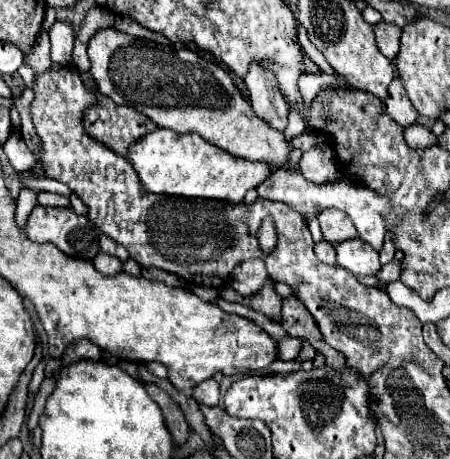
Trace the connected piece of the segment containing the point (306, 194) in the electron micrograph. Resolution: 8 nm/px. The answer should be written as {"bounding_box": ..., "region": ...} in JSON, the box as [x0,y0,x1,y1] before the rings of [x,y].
{"bounding_box":[256,169,392,249],"region":[[[272,169],[270,177],[264,179],[258,187],[256,187],[258,195],[264,199],[272,199],[272,201],[282,201],[286,205],[290,205],[292,209],[296,209],[302,217],[306,219],[314,219],[320,211],[324,209],[340,209],[346,211],[352,217],[352,223],[360,235],[360,239],[364,239],[366,243],[370,243],[374,249],[382,249],[384,245],[384,233],[386,233],[386,221],[388,215],[392,211],[392,203],[390,197],[386,195],[378,195],[372,189],[366,189],[364,185],[358,183],[350,183],[346,177],[338,179],[338,181],[330,181],[330,183],[310,183],[302,177],[300,171],[288,171],[288,169]]]}

